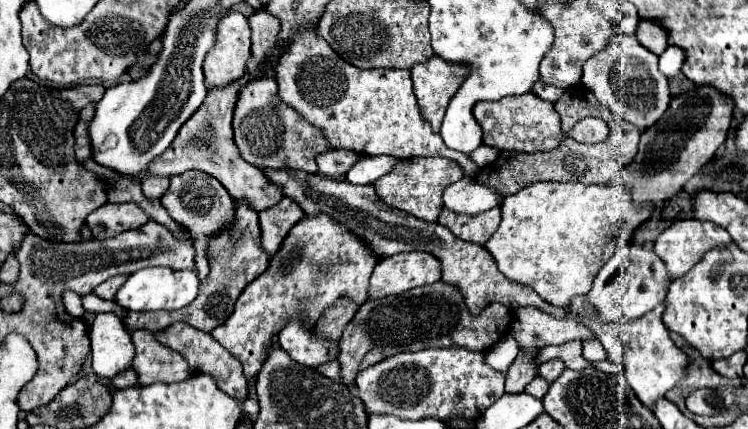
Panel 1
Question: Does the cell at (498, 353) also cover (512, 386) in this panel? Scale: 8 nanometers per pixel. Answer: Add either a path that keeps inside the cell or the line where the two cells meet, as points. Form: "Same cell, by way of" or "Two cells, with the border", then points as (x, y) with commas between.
Two cells, with the border (505, 374), (507, 373), (509, 366), (512, 366), (512, 363), (516, 361), (516, 359), (518, 358), (520, 351)

